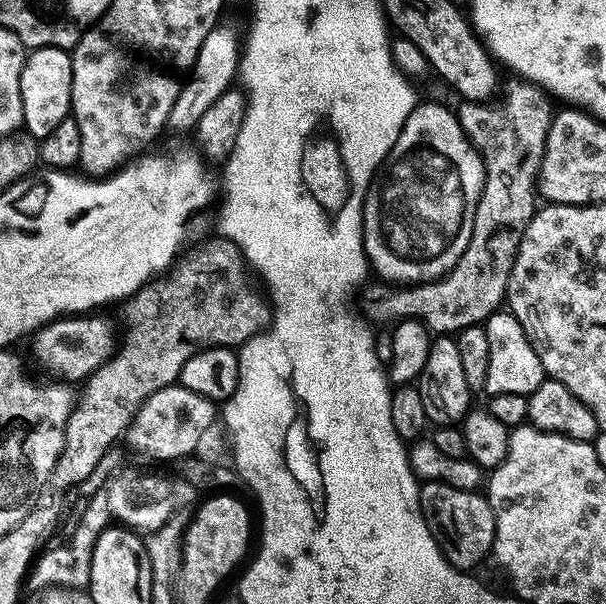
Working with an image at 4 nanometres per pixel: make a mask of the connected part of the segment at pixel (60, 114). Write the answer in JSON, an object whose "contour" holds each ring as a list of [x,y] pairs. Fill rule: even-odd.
{"contour":[[[36,47],[28,54],[21,69],[21,105],[23,127],[32,140],[49,137],[61,121],[71,115],[73,65],[71,51],[62,47]],[[28,131],[28,132],[27,132]]]}

